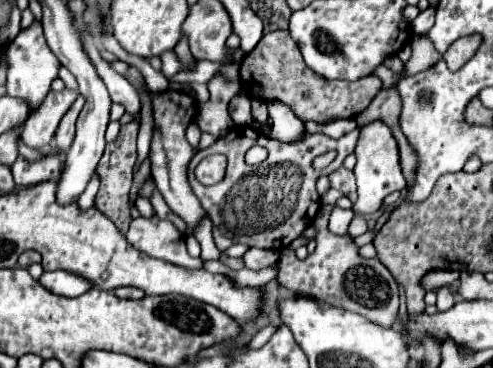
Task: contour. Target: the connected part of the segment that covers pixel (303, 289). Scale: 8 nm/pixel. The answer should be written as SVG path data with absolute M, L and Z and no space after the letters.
M324 205L324 215L316 217L316 249L304 261L300 261L290 247L280 251L278 281L296 295L306 295L332 307L348 309L382 327L394 325L398 317L398 283L378 259L364 259L350 235L334 235L328 231L326 223L330 211L332 205Z

